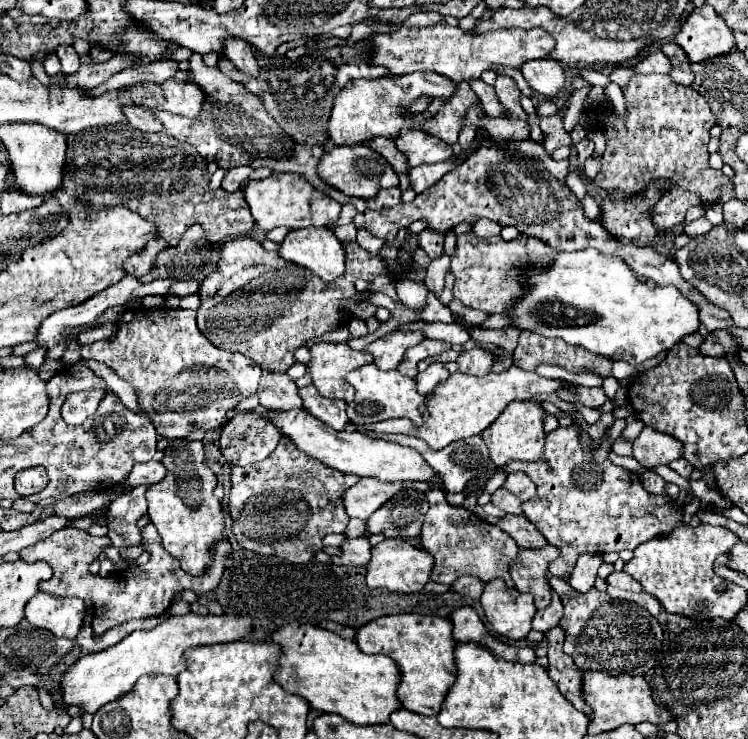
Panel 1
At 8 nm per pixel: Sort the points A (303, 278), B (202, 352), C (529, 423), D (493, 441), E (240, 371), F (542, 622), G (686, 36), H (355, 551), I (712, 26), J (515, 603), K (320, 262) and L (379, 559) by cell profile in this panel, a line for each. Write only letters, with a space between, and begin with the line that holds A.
A
B E
C D
F
G I
H
J
K
L

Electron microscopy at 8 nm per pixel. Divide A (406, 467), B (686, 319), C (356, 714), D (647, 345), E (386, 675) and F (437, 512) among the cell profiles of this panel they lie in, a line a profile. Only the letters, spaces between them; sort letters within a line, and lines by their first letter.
A
B D
C E
F

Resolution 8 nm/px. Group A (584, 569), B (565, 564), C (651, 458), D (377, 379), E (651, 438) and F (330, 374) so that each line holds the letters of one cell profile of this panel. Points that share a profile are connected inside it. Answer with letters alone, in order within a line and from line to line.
A
B
C E
D
F

